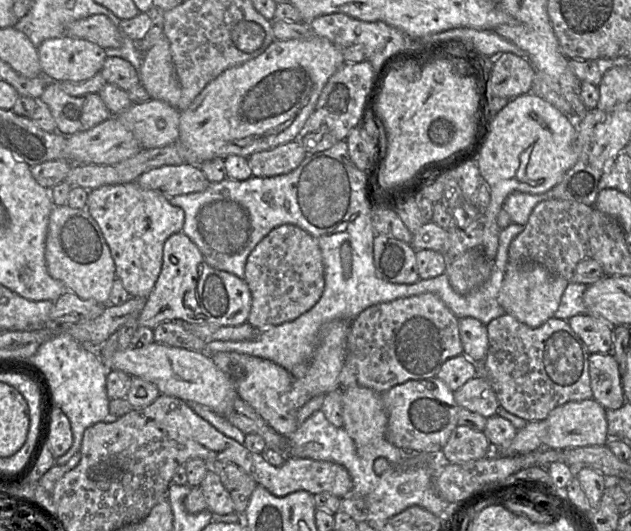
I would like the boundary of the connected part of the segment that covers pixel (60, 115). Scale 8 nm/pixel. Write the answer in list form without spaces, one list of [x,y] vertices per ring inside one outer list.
[[[48,81],[38,101],[49,107],[56,131],[64,136],[89,130],[113,116],[98,93],[71,96],[56,81]]]

